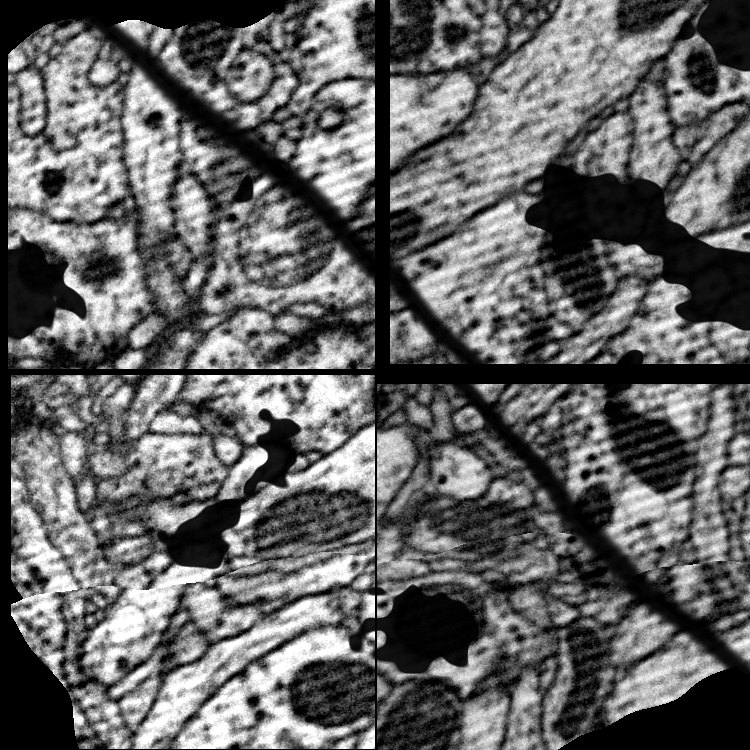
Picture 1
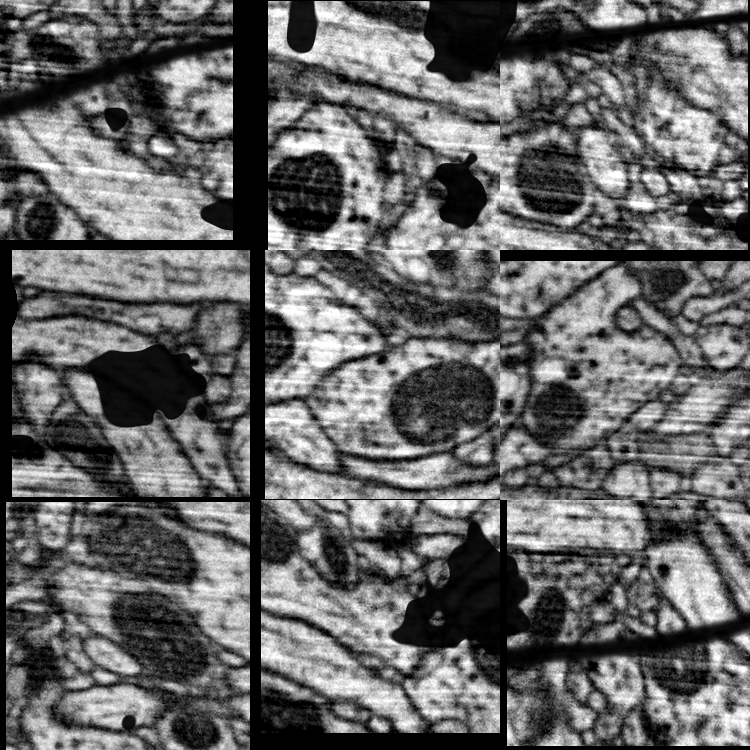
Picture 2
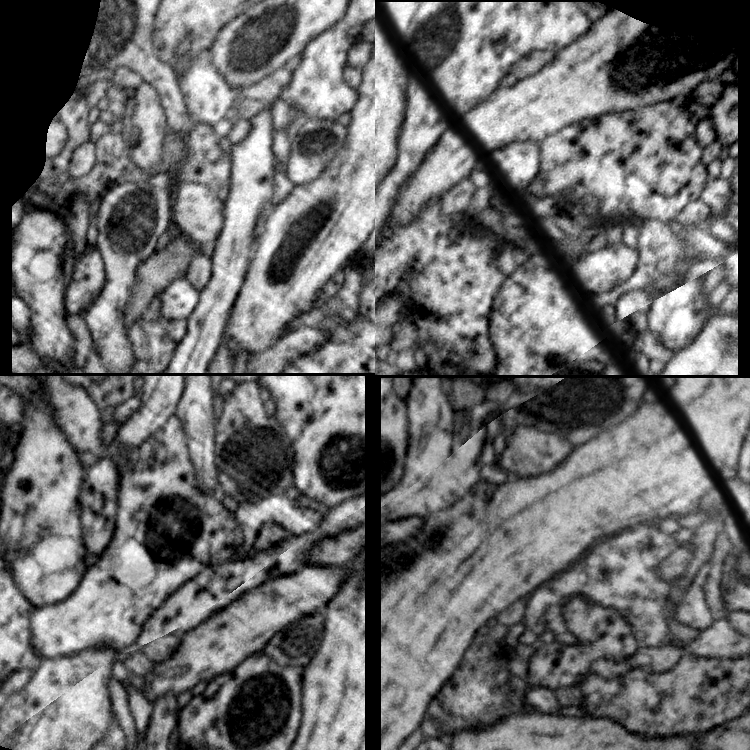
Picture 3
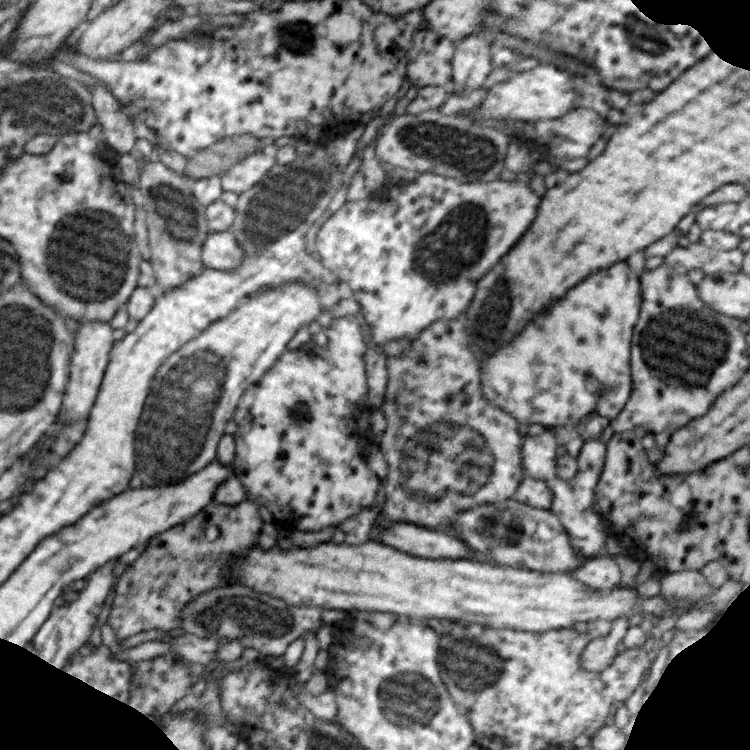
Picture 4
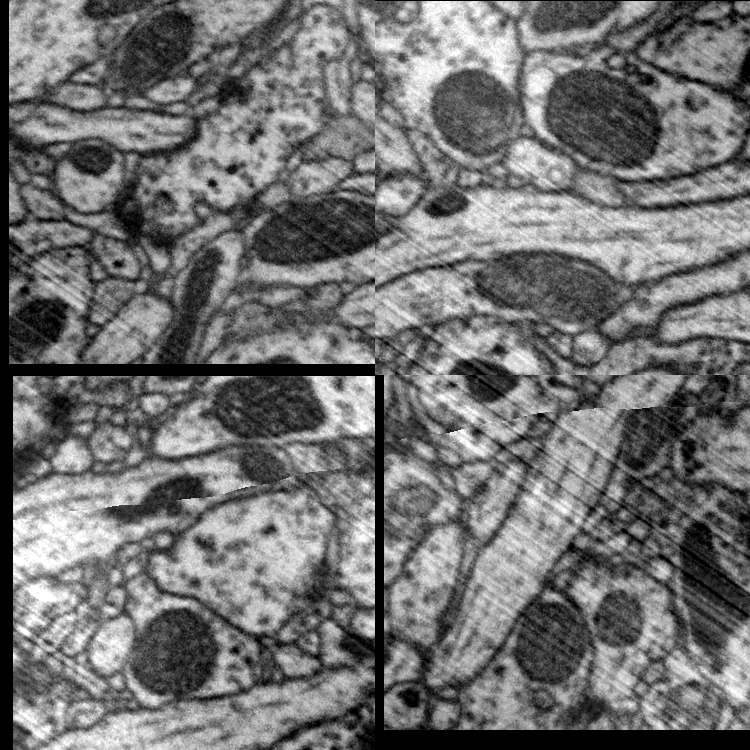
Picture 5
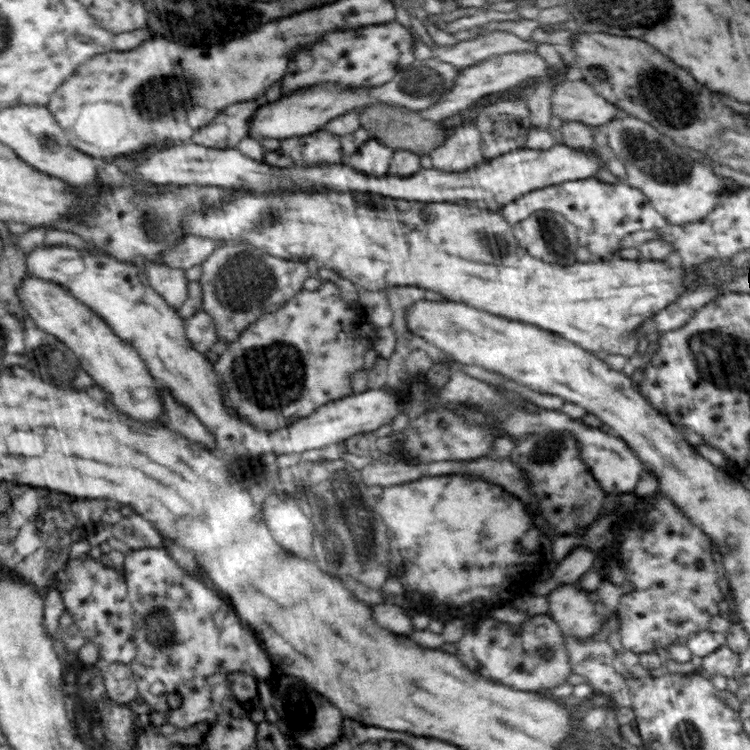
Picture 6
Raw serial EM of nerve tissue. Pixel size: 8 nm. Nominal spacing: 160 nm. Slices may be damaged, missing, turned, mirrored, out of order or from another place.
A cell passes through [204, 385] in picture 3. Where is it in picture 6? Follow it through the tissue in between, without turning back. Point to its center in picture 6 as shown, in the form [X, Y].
[192, 252]

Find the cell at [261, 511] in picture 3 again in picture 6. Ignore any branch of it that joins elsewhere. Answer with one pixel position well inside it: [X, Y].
[201, 329]

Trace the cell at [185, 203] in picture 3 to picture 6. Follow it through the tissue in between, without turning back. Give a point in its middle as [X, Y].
[463, 152]

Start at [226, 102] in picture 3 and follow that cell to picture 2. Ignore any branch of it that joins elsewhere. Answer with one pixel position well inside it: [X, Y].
[101, 651]

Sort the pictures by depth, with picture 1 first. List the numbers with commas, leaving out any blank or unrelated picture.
1, 4, 5, 2, 6, 3

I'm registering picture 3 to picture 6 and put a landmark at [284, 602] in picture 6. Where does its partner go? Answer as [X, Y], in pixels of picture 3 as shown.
[630, 488]

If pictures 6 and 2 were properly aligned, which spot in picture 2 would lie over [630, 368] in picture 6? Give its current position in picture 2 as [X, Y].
[403, 661]

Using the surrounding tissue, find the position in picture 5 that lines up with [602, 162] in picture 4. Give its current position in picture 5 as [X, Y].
[107, 482]

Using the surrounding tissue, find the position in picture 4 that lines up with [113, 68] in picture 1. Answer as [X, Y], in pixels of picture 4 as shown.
[605, 649]

